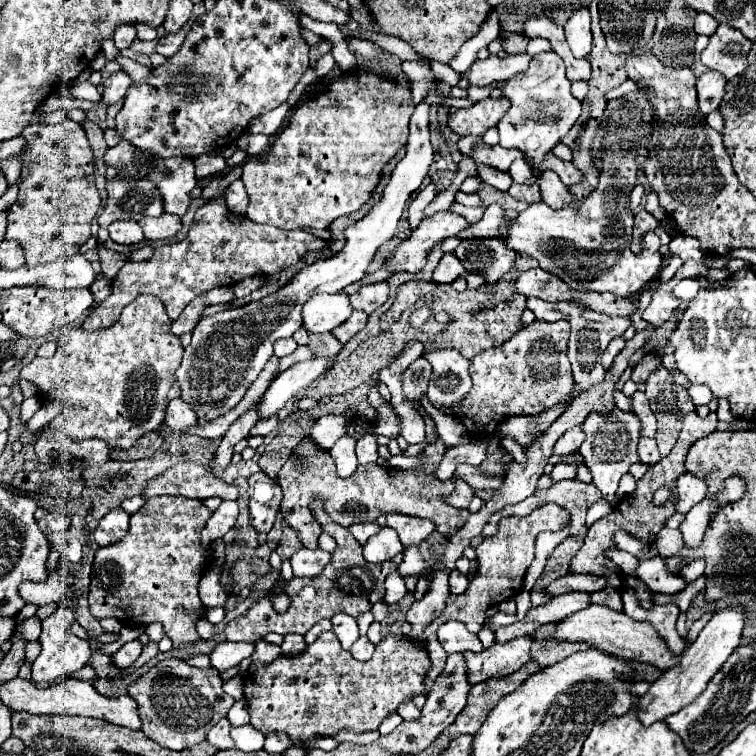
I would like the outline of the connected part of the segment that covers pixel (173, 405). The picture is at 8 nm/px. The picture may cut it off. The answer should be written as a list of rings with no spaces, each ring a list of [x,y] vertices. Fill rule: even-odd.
[[[172,399],[166,409],[166,429],[172,433],[184,433],[196,425],[198,417],[192,405],[186,405],[184,399]]]

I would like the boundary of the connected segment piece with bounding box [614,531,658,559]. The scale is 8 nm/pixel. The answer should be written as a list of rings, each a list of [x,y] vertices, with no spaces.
[[[616,531],[614,533],[614,545],[620,549],[620,551],[628,551],[632,553],[634,557],[638,559],[652,559],[658,555],[656,547],[654,545],[644,545],[640,539],[632,537],[628,531]]]

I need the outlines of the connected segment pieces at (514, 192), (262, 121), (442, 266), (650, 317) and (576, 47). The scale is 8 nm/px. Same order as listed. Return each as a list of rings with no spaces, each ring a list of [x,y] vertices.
[[[512,185],[508,194],[514,197],[514,199],[520,199],[520,201],[526,201],[528,204],[536,203],[540,201],[540,193],[538,193],[538,185]]]
[[[282,103],[278,109],[272,109],[270,113],[266,115],[260,115],[256,117],[256,121],[252,121],[252,125],[248,127],[250,133],[264,133],[264,135],[276,135],[284,121],[286,121],[286,115],[288,115],[290,107],[286,103]]]
[[[446,253],[442,257],[442,261],[438,263],[438,267],[434,269],[434,275],[432,275],[432,281],[434,283],[452,283],[454,279],[458,277],[464,277],[466,275],[466,269],[460,261],[456,261],[454,253]]]
[[[676,277],[666,281],[666,283],[660,283],[654,297],[652,297],[652,301],[650,301],[650,305],[642,313],[642,319],[646,323],[650,323],[652,327],[660,327],[662,323],[666,323],[672,317],[672,313],[682,305],[682,301],[676,299],[674,293],[672,293],[672,287],[676,283],[678,283]]]
[[[576,9],[574,15],[564,25],[566,39],[576,59],[586,59],[590,53],[592,33],[590,33],[590,13],[588,9]]]

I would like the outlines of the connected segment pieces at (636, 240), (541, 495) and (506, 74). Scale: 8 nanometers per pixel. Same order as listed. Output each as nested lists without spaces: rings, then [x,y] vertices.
[[[640,211],[634,215],[634,229],[630,242],[630,249],[633,253],[639,254],[642,251],[640,241],[642,241],[642,235],[648,233],[648,231],[654,231],[658,227],[658,221],[648,213],[648,211]]]
[[[578,479],[574,481],[558,481],[550,489],[538,489],[538,493],[530,495],[522,503],[508,505],[506,509],[498,511],[488,525],[484,527],[484,539],[492,537],[498,533],[498,521],[508,515],[526,515],[526,511],[534,511],[544,503],[556,503],[556,505],[568,505],[568,511],[572,513],[572,523],[570,523],[570,535],[578,535],[586,521],[586,513],[590,505],[602,498],[601,492],[592,485],[592,483],[582,483]]]
[[[524,53],[524,55],[506,55],[504,59],[496,57],[496,55],[490,55],[488,59],[484,61],[474,61],[472,63],[472,71],[466,73],[470,85],[492,85],[494,81],[500,83],[500,81],[508,81],[510,77],[514,77],[516,73],[522,73],[524,69],[528,69],[528,63],[530,63],[530,55]]]

